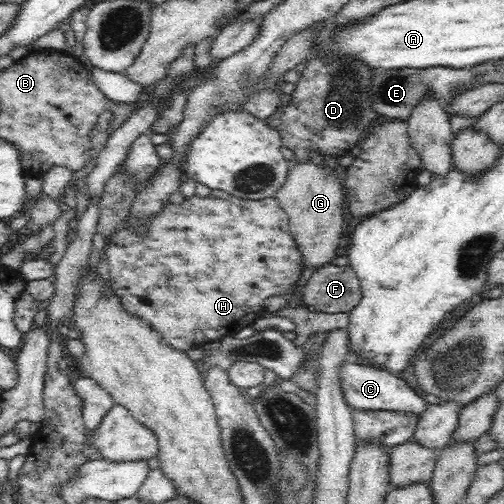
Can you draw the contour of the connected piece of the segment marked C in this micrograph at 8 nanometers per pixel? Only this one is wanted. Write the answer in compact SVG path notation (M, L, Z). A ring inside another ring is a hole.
M351 358L346 361L346 364L342 364L340 384L346 402L351 408L357 410L404 411L420 416L427 407L427 402L397 374L392 375L386 370L358 364Z

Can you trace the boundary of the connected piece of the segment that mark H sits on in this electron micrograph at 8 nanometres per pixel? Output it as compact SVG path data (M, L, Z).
M212 189L210 194L206 197L192 195L185 198L181 204L166 203L160 212L153 214L152 218L148 220L148 226L144 233L138 236L131 226L127 226L118 232L114 232L112 237L107 239L105 248L105 260L109 267L108 274L105 278L110 289L114 291L114 295L118 300L122 301L122 306L126 311L132 315L146 321L150 327L158 330L162 335L162 339L168 345L178 350L190 350L190 348L197 348L206 342L216 341L218 338L226 336L233 336L242 328L251 326L252 322L261 314L266 312L264 307L264 300L270 296L280 296L285 294L292 284L302 276L304 270L304 261L302 261L302 253L298 249L298 245L294 242L294 237L289 230L289 216L286 211L279 205L276 197L268 197L262 200L241 199L233 194L224 192L220 189Z

